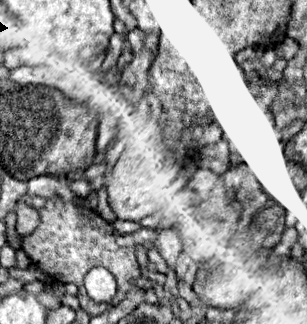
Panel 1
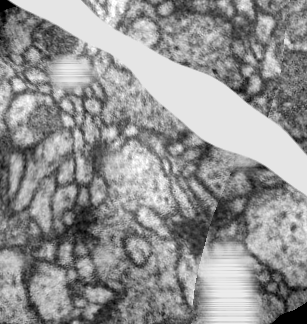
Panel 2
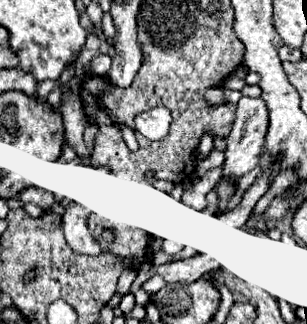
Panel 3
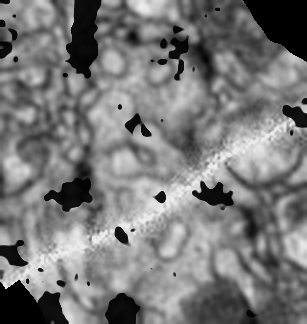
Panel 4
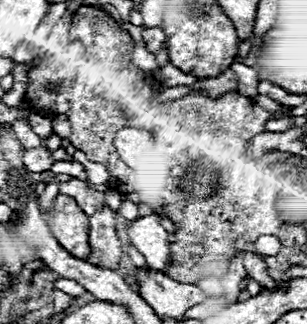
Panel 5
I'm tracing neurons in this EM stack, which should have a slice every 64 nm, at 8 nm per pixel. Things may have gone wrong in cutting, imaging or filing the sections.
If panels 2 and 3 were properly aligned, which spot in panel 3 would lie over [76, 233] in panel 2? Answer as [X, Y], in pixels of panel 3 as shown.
[195, 166]

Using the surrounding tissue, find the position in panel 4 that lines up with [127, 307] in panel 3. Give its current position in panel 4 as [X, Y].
[68, 116]

